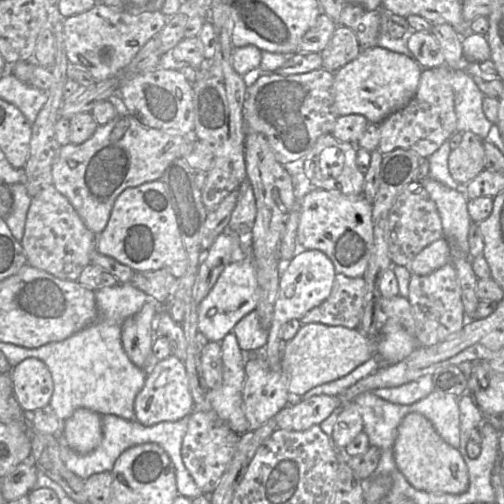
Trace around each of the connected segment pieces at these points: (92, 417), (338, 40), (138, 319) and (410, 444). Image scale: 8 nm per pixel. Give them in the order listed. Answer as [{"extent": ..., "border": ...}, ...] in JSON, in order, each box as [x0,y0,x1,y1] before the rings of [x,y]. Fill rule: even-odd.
[{"extent":[60,409,101,454],"border":[[[77,409],[63,421],[60,435],[61,440],[73,451],[88,454],[101,442],[101,416],[89,409]]]},{"extent":[320,25,362,72],"border":[[[337,25],[328,45],[320,53],[322,69],[337,72],[362,52],[354,31],[346,26]]]},{"extent":[121,296,160,373],"border":[[[148,296],[140,313],[137,313],[122,324],[121,341],[130,361],[146,373],[154,365],[152,344],[155,339],[152,321],[160,302]]]},{"extent":[392,412,468,494],"border":[[[413,412],[403,418],[392,451],[397,469],[416,490],[449,494],[467,490],[468,468],[461,453],[447,444],[423,415]]]}]

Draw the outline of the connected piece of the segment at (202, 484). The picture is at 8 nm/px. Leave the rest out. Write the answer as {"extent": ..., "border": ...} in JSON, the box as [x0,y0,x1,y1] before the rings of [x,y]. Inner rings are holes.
{"extent":[182,410,240,495],"border":[[[192,410],[188,416],[187,431],[182,441],[182,461],[204,495],[217,487],[235,452],[240,435],[234,433],[216,414]]]}

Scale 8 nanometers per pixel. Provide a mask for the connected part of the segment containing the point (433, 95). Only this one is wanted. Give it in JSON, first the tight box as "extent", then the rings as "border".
{"extent":[378,65,457,158],"border":[[[447,65],[422,69],[417,90],[410,102],[379,123],[378,150],[381,153],[385,154],[396,148],[402,148],[412,150],[422,158],[429,158],[456,132],[457,117],[454,90],[448,79],[449,69]]]}

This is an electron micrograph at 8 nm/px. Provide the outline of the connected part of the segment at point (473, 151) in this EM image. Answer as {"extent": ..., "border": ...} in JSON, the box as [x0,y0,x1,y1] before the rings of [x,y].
{"extent":[448,131,485,193],"border":[[[470,131],[462,132],[462,140],[460,145],[452,149],[448,157],[448,169],[451,177],[463,187],[461,192],[465,193],[465,185],[473,180],[485,167],[485,150],[483,139]]]}

